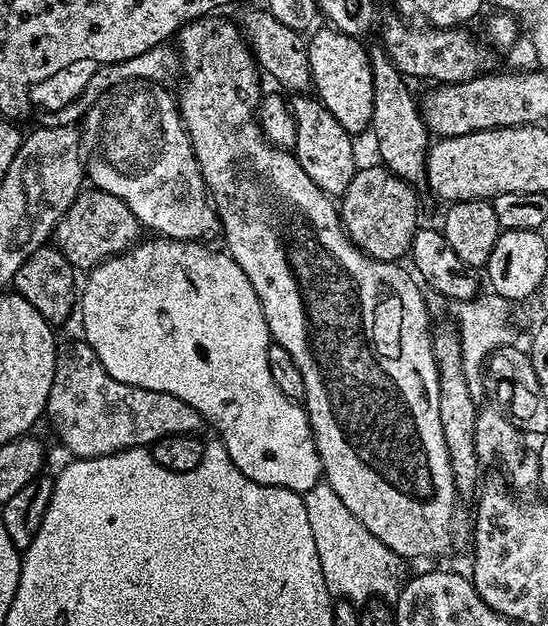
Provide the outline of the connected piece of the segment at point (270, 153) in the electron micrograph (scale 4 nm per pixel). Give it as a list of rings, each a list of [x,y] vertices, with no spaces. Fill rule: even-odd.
[[[205,16],[202,18],[195,18],[192,22],[187,22],[178,33],[175,35],[174,42],[178,47],[178,58],[182,63],[182,70],[184,66],[184,74],[188,79],[184,82],[184,87],[181,88],[180,94],[178,93],[178,109],[180,111],[180,119],[184,121],[184,131],[188,134],[189,140],[192,141],[192,151],[194,156],[198,160],[200,165],[200,171],[204,177],[204,183],[208,186],[208,197],[211,205],[215,207],[216,217],[218,219],[219,229],[224,230],[224,242],[226,245],[226,252],[232,259],[238,264],[238,268],[242,268],[242,272],[246,272],[246,280],[250,280],[250,284],[254,284],[254,292],[258,292],[258,300],[262,304],[262,312],[266,316],[266,324],[268,325],[268,332],[271,341],[275,345],[286,348],[286,352],[290,352],[290,356],[294,356],[294,364],[298,364],[298,372],[302,372],[302,384],[304,385],[304,396],[302,405],[305,410],[308,411],[308,423],[312,426],[312,434],[316,438],[316,447],[318,448],[318,456],[320,457],[320,468],[322,471],[322,478],[330,488],[337,493],[337,496],[342,503],[346,504],[350,512],[357,517],[357,520],[366,526],[370,532],[386,544],[387,548],[390,548],[397,554],[398,557],[403,560],[410,560],[410,558],[420,558],[423,554],[444,554],[452,546],[452,533],[456,530],[456,502],[458,503],[458,495],[456,493],[456,485],[454,484],[454,472],[450,468],[450,454],[446,452],[446,436],[442,436],[442,420],[438,417],[438,392],[440,391],[440,373],[436,367],[436,361],[434,360],[434,352],[432,351],[432,336],[433,331],[428,330],[428,315],[430,315],[430,309],[425,302],[425,291],[422,289],[421,283],[417,281],[415,277],[407,269],[403,270],[403,265],[394,262],[379,262],[374,260],[368,254],[363,254],[359,248],[356,247],[353,242],[350,241],[348,235],[345,234],[343,226],[340,224],[340,211],[337,203],[333,201],[329,195],[323,194],[318,188],[318,184],[314,184],[314,180],[310,180],[310,176],[306,176],[306,172],[298,164],[295,153],[289,152],[287,149],[279,146],[272,145],[264,136],[263,130],[254,121],[258,114],[258,107],[262,101],[262,93],[260,94],[260,78],[262,79],[261,71],[258,69],[257,61],[253,57],[253,51],[250,49],[249,44],[242,37],[241,27],[237,25],[235,21],[227,22],[224,18],[216,18],[220,16]]]

